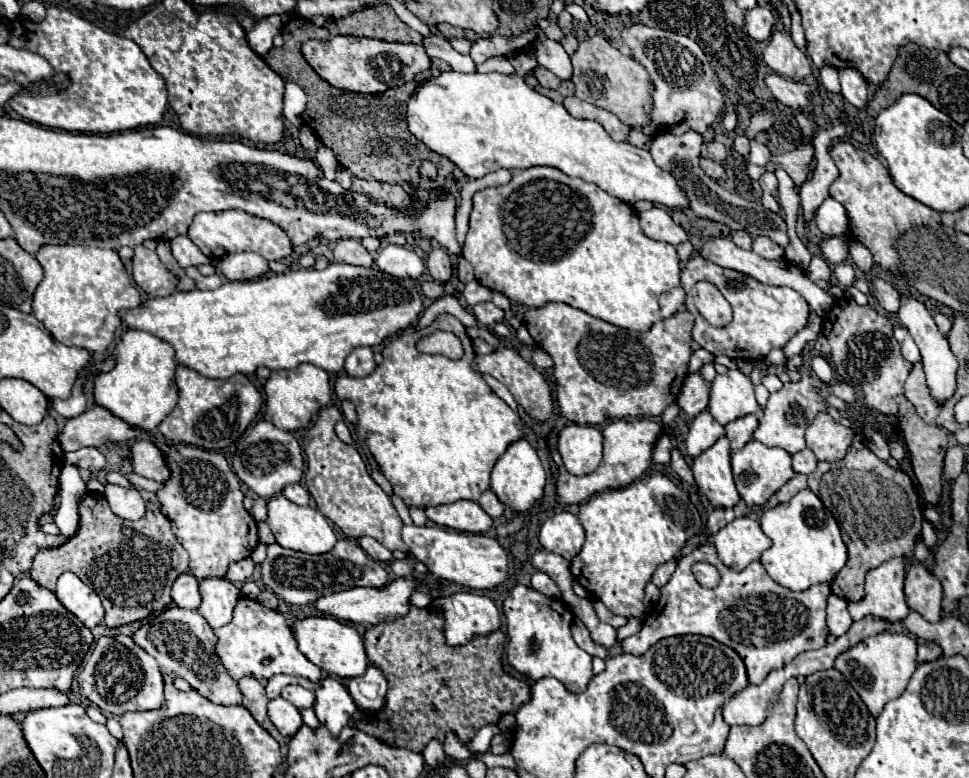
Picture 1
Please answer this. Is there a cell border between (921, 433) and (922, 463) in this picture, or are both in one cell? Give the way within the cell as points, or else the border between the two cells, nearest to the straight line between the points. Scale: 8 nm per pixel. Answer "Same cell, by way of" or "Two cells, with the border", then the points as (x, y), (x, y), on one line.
Same cell, by way of (920, 461)

